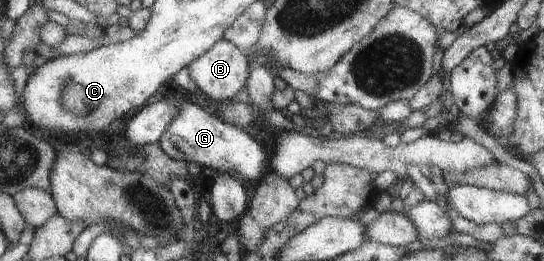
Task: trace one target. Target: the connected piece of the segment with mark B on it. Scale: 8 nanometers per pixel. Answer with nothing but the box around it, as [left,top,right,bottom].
[188,38,251,103]

